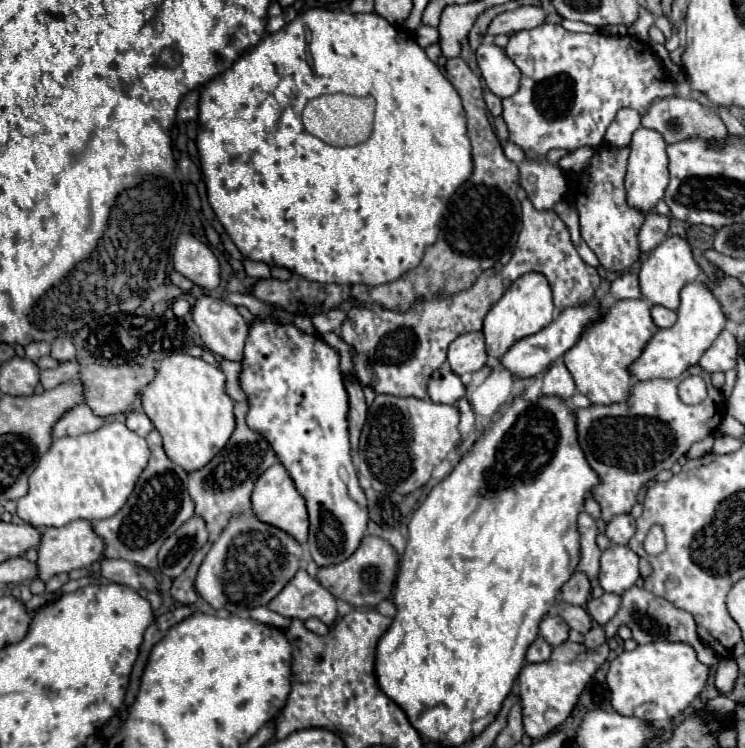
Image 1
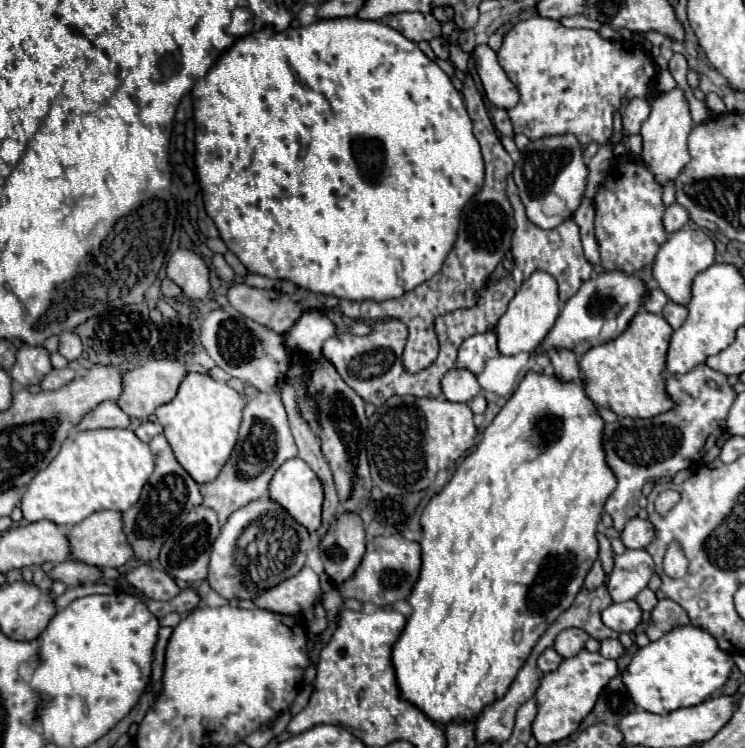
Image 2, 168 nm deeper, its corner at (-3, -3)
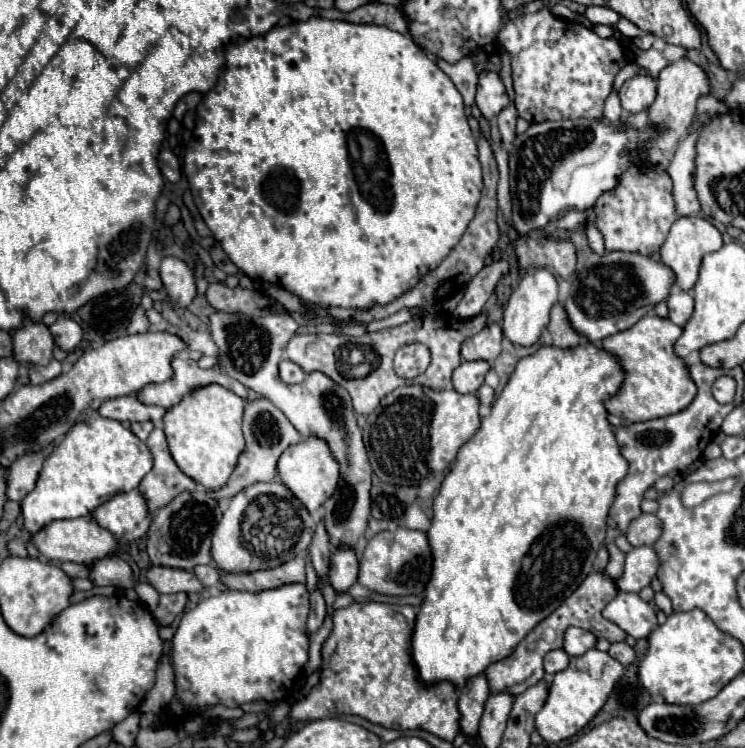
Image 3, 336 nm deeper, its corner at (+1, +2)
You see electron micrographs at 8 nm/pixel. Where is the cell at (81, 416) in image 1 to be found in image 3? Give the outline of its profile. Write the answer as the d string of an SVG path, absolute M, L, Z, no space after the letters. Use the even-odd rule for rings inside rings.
M125 395L117 399L109 399L99 407L99 415L121 421L121 423L133 423L133 421L153 421L161 423L163 415L167 413L165 407L159 405L145 405L137 399L137 395Z

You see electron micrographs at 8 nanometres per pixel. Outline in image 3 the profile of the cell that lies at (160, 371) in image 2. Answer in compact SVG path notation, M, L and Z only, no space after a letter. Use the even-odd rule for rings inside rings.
M175 357L173 371L175 371L175 375L171 379L167 379L165 383L151 383L151 385L143 387L139 393L139 401L147 403L147 405L161 405L161 407L169 409L169 407L177 405L183 397L187 397L191 391L211 385L211 383L217 383L247 401L247 395L249 395L247 387L243 387L237 379L231 379L229 375L223 375L217 369L201 369L191 359Z

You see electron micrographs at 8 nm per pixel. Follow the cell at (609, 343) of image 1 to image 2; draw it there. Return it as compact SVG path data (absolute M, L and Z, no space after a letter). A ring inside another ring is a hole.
M639 310L621 336L587 350L579 358L585 394L597 406L609 408L617 416L629 418L653 418L673 408L661 376L665 370L665 354L671 332L673 328L663 320L661 314Z

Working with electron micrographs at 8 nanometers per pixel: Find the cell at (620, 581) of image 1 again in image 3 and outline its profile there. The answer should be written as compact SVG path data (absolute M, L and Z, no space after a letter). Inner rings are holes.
M635 547L625 557L625 571L623 577L617 579L619 591L633 591L639 593L643 587L651 583L659 569L659 557L653 547Z

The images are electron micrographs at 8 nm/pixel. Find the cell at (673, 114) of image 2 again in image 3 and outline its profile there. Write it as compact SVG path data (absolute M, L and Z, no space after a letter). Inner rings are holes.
M687 57L671 61L659 73L659 77L657 77L657 97L655 97L655 103L649 107L649 121L663 127L663 131L657 135L657 141L655 141L655 145L661 151L671 153L675 149L675 145L687 133L687 129L689 129L689 125L695 117L697 99L703 97L703 95L709 95L709 91L711 91L711 85L709 85L707 73Z

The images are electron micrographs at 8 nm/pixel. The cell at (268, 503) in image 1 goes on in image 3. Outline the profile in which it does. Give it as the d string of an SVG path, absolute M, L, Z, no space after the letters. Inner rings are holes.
M309 435L299 443L291 445L279 459L279 479L289 487L289 491L309 509L309 513L317 513L319 507L333 495L339 481L339 463L335 461L325 439Z

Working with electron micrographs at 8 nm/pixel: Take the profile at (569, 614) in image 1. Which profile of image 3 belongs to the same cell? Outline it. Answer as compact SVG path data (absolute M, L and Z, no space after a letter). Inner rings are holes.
M591 573L587 575L587 579L577 587L577 591L567 597L547 619L543 619L541 623L535 625L535 629L513 649L513 653L501 661L495 661L491 663L485 673L487 673L487 679L489 679L489 687L493 693L499 693L499 691L509 691L509 693L523 693L525 689L537 685L543 675L545 675L545 669L543 669L543 657L553 651L553 649L561 649L563 647L563 635L569 627L581 627L581 629L587 629L591 631L593 635L597 637L603 637L611 643L617 643L617 641L625 641L627 633L617 627L615 623L607 621L601 611L605 609L605 605L617 595L617 589L613 587L615 581L607 575L607 573Z

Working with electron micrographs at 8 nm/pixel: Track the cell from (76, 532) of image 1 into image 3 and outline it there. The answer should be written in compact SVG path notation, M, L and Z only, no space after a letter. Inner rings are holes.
M141 491L119 493L93 511L95 521L111 531L119 543L127 543L131 555L137 553L135 541L143 537L151 525L151 513Z

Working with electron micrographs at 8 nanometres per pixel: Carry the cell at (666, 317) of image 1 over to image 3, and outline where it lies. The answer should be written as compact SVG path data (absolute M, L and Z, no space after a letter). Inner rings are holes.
M673 291L667 299L669 305L669 319L679 325L685 327L685 323L689 321L689 317L693 315L695 309L695 301L687 291Z

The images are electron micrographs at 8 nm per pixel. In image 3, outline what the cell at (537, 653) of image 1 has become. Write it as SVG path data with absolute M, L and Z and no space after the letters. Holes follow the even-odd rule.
M555 649L545 655L545 671L549 675L563 671L563 667L567 667L567 663L569 663L569 655L563 649Z

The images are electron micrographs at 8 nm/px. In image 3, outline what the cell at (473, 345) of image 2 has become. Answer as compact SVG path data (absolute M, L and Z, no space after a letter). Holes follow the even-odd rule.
M491 323L461 345L461 355L467 361L495 359L501 353L501 339L503 339L501 327L497 323Z

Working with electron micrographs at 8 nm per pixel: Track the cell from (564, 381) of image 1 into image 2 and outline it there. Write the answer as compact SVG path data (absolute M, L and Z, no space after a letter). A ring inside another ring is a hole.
M551 350L549 356L551 356L553 368L555 368L555 376L561 382L573 382L573 380L581 378L581 372L577 366L577 356L571 350L559 350L559 352Z

